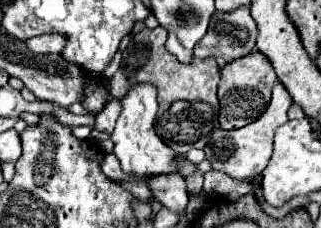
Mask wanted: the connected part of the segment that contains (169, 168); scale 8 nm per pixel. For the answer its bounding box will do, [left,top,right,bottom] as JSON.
[111,85,179,179]

